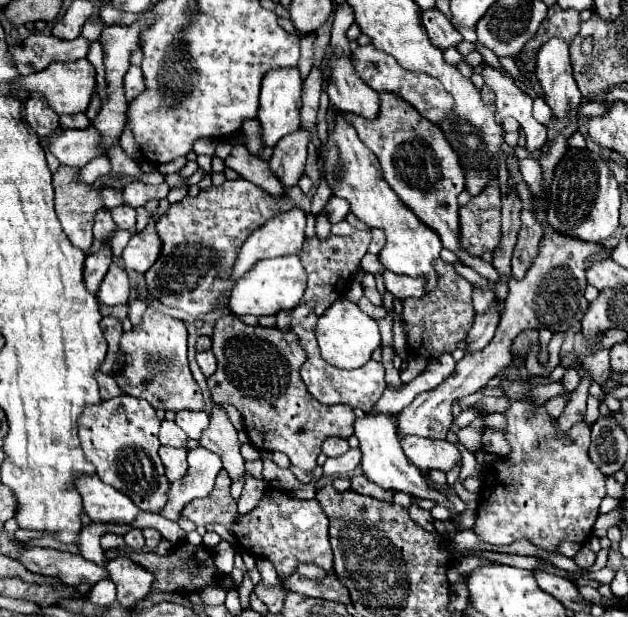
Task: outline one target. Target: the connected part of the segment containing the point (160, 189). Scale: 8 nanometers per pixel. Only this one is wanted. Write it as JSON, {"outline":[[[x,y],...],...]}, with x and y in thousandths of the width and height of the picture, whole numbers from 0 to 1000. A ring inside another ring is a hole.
{"outline":[[[207,295],[194,305],[194,318],[197,318],[197,331],[210,334],[210,337],[223,337],[229,334],[236,324],[252,321],[258,324],[264,314],[271,311],[268,298],[255,298],[255,301],[239,301],[229,295]]]}

